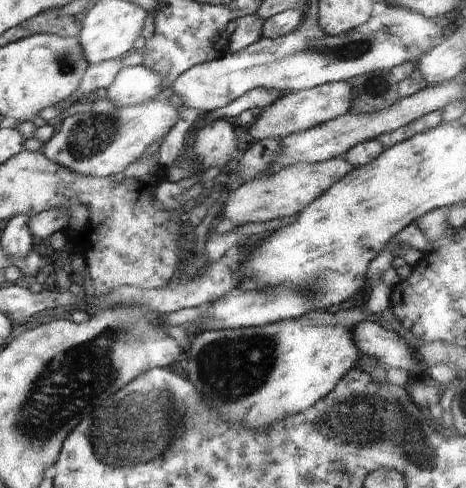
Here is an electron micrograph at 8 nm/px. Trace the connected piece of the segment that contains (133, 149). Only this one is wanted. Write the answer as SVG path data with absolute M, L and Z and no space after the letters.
M175 95L164 102L150 100L139 105L121 107L111 104L107 97L85 105L80 101L77 107L73 107L73 111L66 112L55 123L57 127L55 135L44 143L41 152L47 159L58 163L66 170L71 170L74 174L100 178L118 174L125 171L135 160L141 159L142 153L152 146L154 141L163 138L175 125L179 117L179 106L183 106L182 102Z

